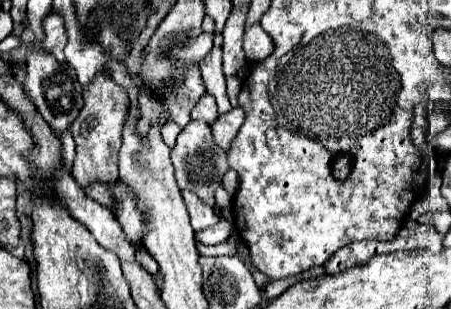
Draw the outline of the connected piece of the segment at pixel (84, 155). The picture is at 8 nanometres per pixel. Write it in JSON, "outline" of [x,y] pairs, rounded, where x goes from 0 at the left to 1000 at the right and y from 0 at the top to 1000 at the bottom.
{"outline":[[[211,256],[202,282],[188,282],[188,340],[175,379],[157,405],[157,430],[171,469],[171,508],[157,566],[180,605],[197,586],[242,592],[259,573],[259,502],[264,502],[264,437],[273,430],[273,385],[282,379],[282,307],[255,282],[251,256]]]}

